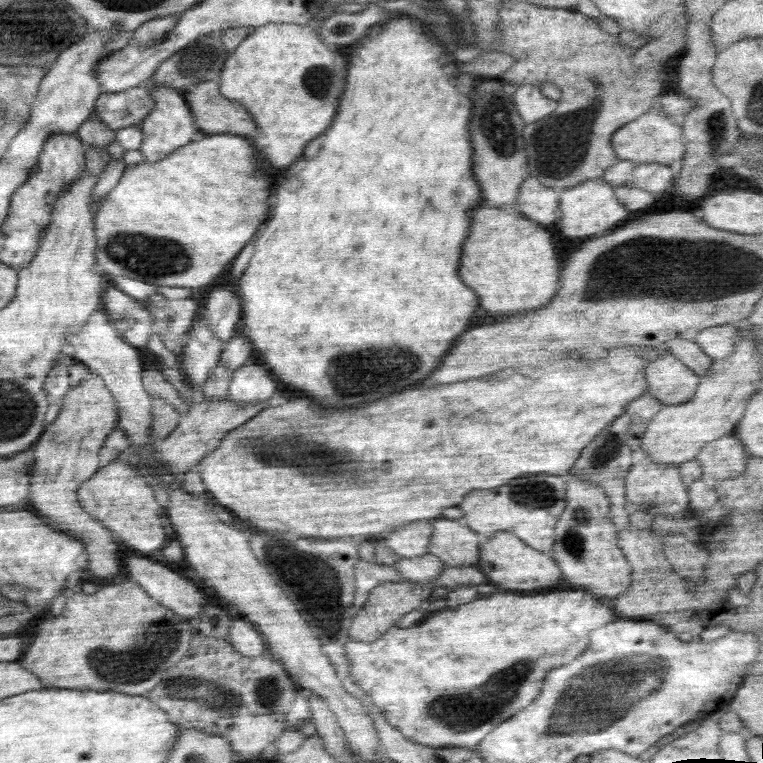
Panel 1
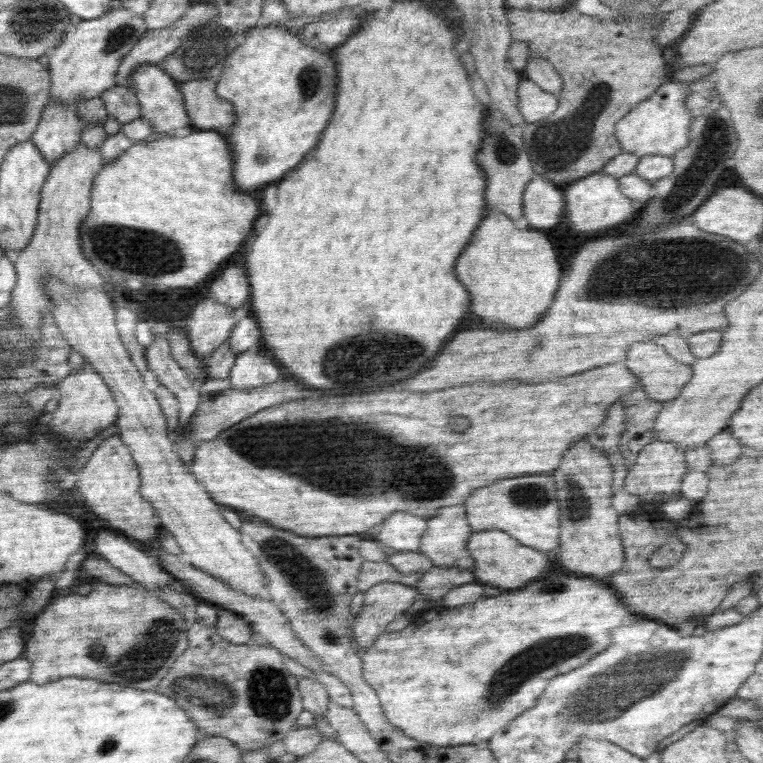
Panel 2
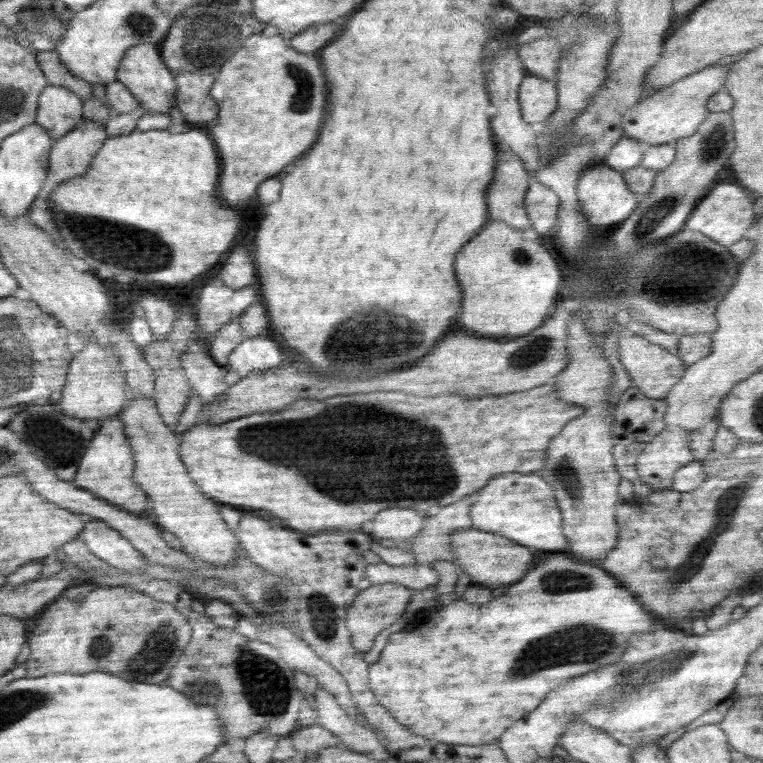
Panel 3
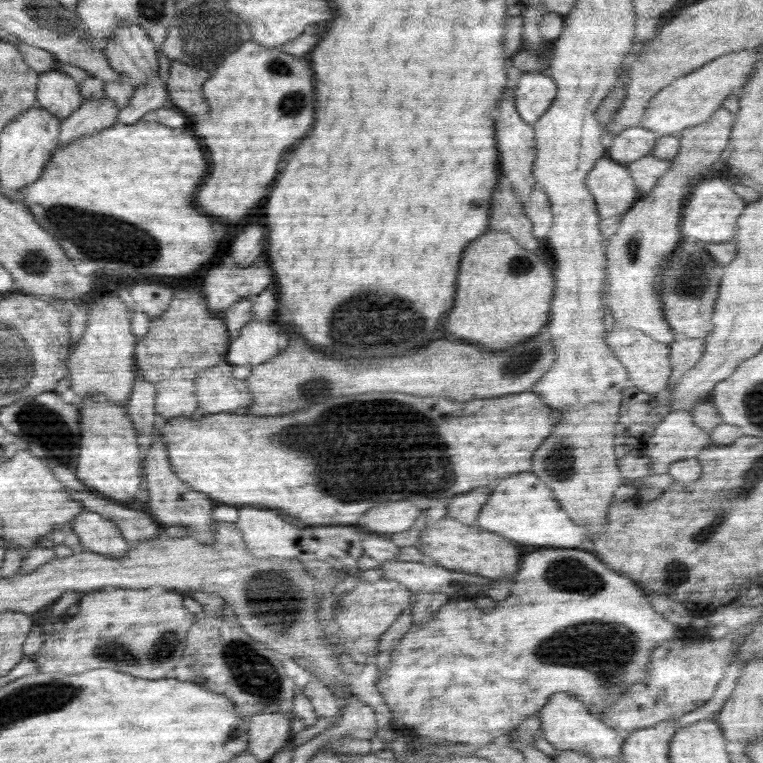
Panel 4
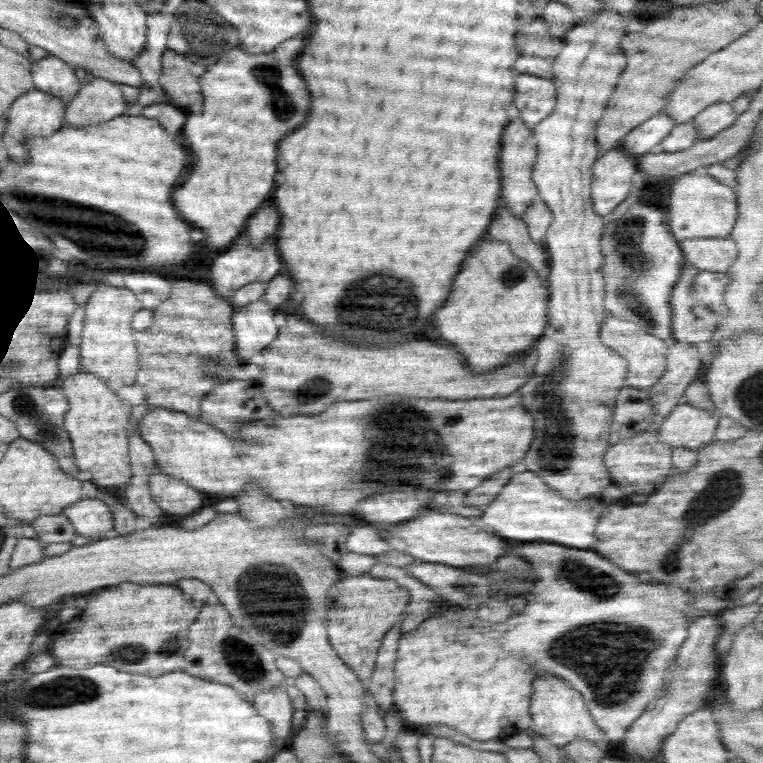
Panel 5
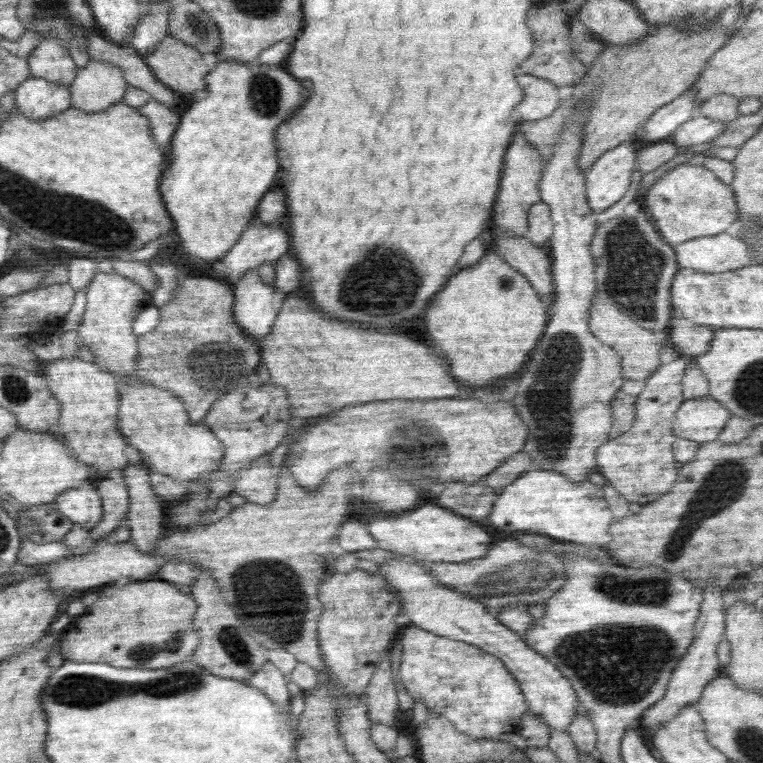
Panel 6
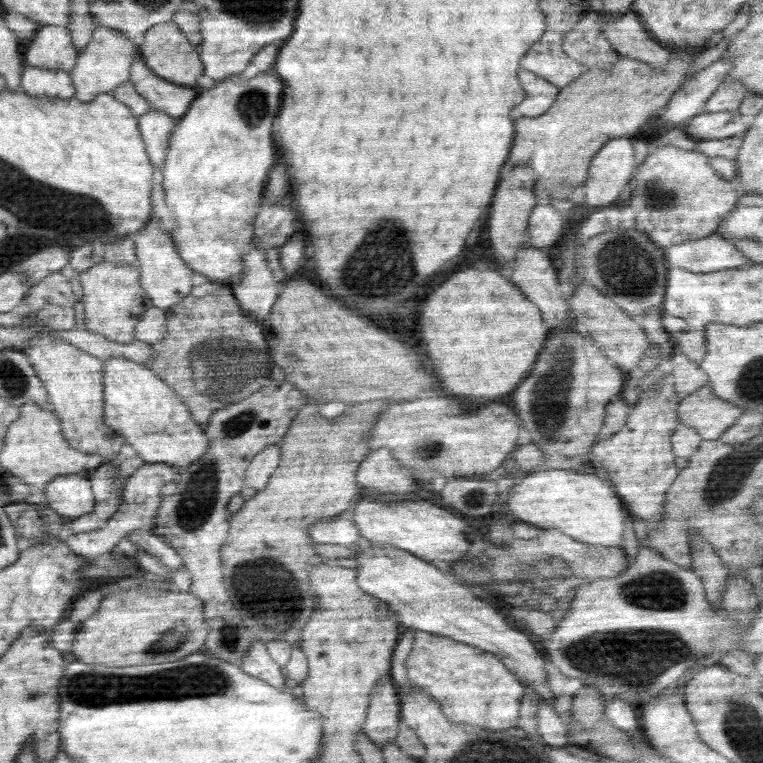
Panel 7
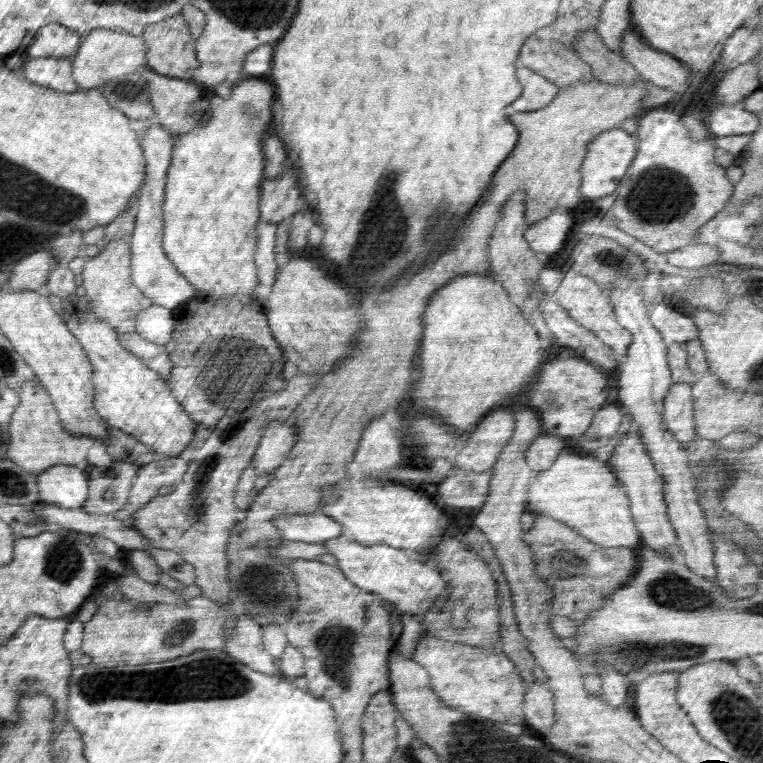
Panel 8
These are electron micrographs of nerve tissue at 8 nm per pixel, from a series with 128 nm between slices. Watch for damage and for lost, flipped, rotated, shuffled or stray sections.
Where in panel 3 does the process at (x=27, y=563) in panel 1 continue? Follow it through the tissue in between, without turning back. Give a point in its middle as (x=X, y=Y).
(x=29, y=529)

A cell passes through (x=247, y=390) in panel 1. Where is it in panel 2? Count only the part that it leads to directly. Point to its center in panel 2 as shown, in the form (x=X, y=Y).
(x=252, y=370)

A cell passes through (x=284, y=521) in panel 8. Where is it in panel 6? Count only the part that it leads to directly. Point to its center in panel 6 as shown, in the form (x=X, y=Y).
(x=353, y=536)

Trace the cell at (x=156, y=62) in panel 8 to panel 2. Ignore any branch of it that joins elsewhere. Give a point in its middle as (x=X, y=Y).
(x=206, y=111)

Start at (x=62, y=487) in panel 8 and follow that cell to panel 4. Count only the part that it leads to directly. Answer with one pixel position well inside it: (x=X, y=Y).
(x=99, y=535)

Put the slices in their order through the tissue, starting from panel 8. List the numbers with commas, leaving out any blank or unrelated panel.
8, 7, 6, 5, 4, 3, 2, 1

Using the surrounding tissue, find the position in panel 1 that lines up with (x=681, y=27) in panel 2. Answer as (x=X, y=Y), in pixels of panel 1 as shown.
(x=681, y=27)

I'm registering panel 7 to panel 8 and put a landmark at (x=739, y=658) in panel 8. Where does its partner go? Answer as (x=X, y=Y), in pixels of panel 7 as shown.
(x=739, y=658)

